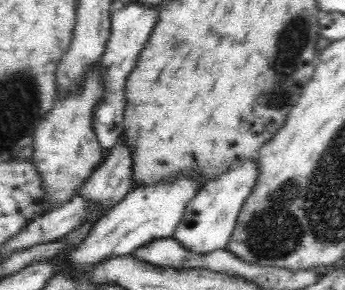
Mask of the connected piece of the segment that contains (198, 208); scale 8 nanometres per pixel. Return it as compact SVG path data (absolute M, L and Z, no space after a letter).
M245 159L245 161L240 161L239 166L230 168L226 173L220 174L219 178L209 181L207 185L202 185L199 193L191 199L186 211L183 212L172 238L176 239L187 251L199 255L225 248L233 233L238 213L251 195L251 191L254 190L253 187L258 178L259 160Z

